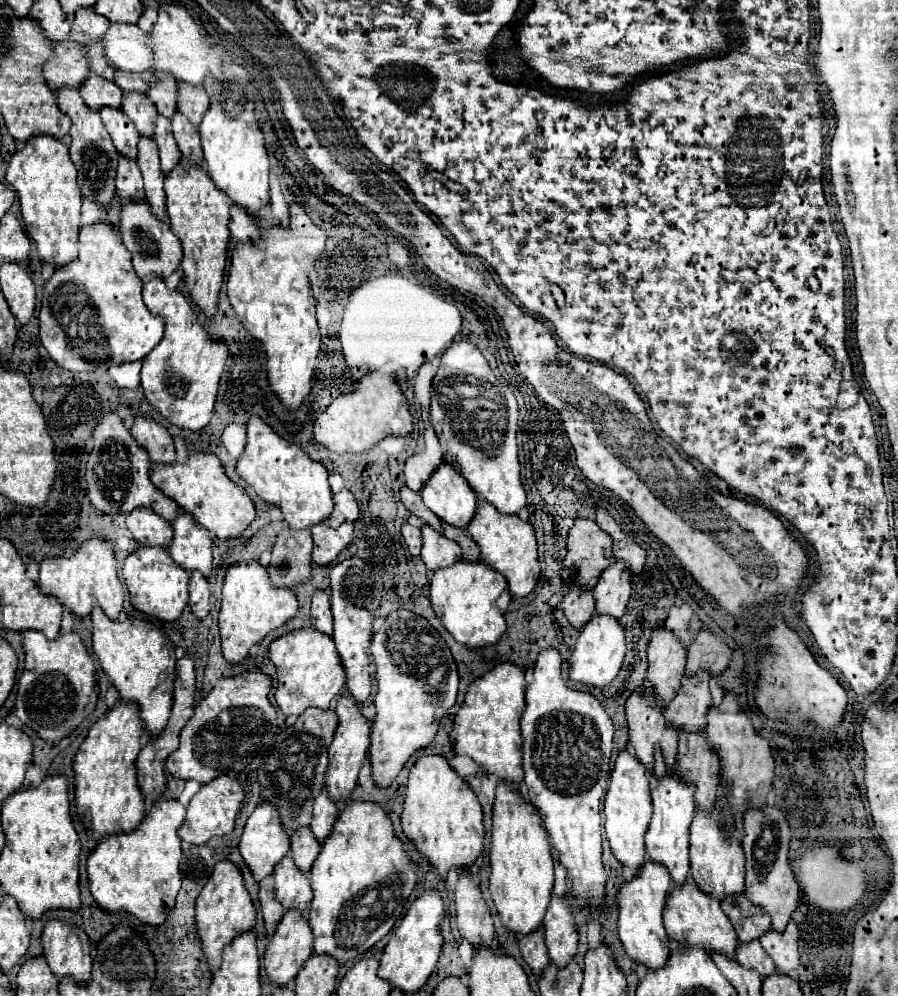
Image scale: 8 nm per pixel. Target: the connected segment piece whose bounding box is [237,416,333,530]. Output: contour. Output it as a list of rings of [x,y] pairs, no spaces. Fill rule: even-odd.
[[[251,416],[247,422],[247,446],[237,460],[237,474],[269,504],[281,508],[285,522],[293,530],[311,528],[323,522],[333,510],[333,496],[327,482],[327,468],[311,460],[301,446],[283,440],[265,420]]]

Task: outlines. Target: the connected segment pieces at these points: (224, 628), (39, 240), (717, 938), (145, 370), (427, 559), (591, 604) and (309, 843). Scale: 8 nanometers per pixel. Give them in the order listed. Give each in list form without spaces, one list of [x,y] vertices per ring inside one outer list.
[[[257,558],[251,562],[235,562],[227,568],[223,578],[219,634],[223,642],[223,656],[229,662],[239,662],[249,654],[249,648],[261,642],[273,628],[283,626],[297,614],[297,596],[289,588],[273,588],[269,570]]]
[[[37,134],[25,142],[23,150],[17,150],[11,156],[5,176],[7,176],[9,184],[15,188],[15,192],[19,194],[21,216],[23,216],[29,236],[37,244],[39,258],[43,262],[51,262],[55,268],[77,258],[77,234],[79,234],[79,220],[81,220],[81,190],[77,184],[77,168],[69,156],[69,146],[55,136]]]
[[[689,876],[685,884],[675,886],[665,900],[663,908],[663,922],[667,936],[677,940],[685,946],[701,946],[705,950],[721,950],[723,954],[733,956],[737,946],[737,934],[729,922],[729,918],[723,914],[719,900],[711,898],[711,894],[705,894],[701,888],[695,886],[693,878]]]
[[[153,278],[143,286],[143,300],[151,312],[159,312],[165,320],[163,340],[143,358],[141,386],[145,398],[171,422],[181,428],[201,430],[213,412],[219,378],[227,362],[227,344],[211,340],[199,324],[191,302],[179,288],[167,288],[163,278]]]
[[[427,524],[421,526],[421,534],[423,534],[421,560],[425,562],[425,566],[429,570],[451,566],[453,562],[457,562],[461,558],[461,548],[457,546],[455,540],[449,540],[447,536],[437,534]]]
[[[577,586],[569,588],[569,592],[563,596],[563,612],[567,616],[567,620],[575,626],[581,628],[589,616],[595,614],[595,598],[589,590],[581,590]]]
[[[301,826],[291,836],[291,856],[297,862],[297,868],[311,870],[317,854],[321,850],[321,844],[317,844],[317,838],[311,832],[311,826]]]

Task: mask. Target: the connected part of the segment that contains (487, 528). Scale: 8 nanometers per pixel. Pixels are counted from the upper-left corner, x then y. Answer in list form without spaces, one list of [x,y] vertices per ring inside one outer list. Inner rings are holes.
[[[479,500],[477,512],[471,518],[467,532],[481,548],[481,558],[485,558],[487,566],[501,572],[507,578],[509,590],[513,596],[527,596],[539,578],[539,560],[537,560],[537,540],[535,530],[529,522],[521,520],[517,514],[501,514],[495,506],[485,500]]]

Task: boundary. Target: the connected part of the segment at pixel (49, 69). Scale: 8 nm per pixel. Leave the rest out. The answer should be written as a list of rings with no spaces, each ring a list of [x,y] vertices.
[[[71,40],[55,42],[53,56],[43,64],[43,76],[49,82],[51,90],[57,90],[63,84],[79,88],[87,74],[89,64],[85,58],[83,44]]]

